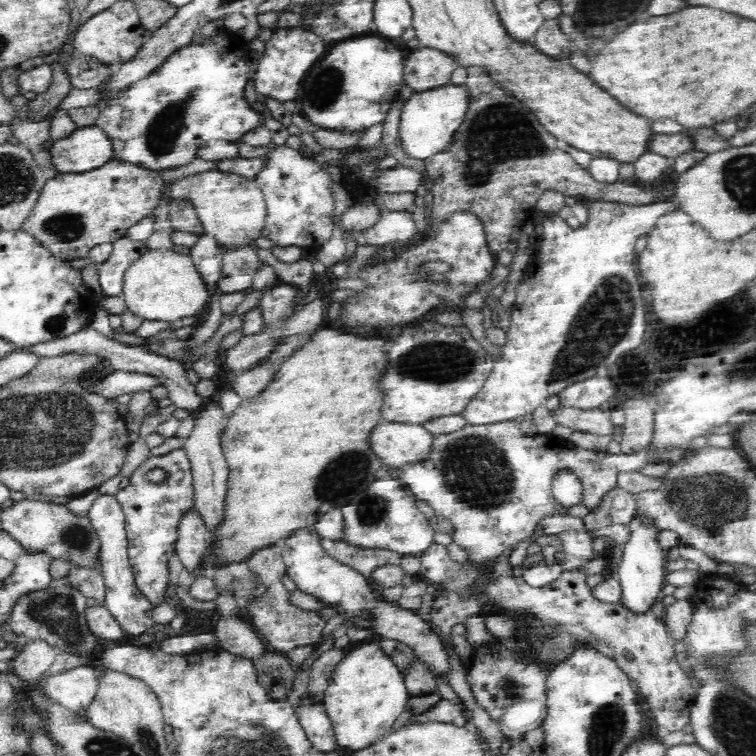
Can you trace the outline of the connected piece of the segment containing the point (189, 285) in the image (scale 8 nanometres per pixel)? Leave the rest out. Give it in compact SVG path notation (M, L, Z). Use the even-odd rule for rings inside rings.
M152 250L140 253L125 268L121 296L129 312L144 320L174 321L185 316L198 315L206 304L207 294L201 274L191 255L170 250Z

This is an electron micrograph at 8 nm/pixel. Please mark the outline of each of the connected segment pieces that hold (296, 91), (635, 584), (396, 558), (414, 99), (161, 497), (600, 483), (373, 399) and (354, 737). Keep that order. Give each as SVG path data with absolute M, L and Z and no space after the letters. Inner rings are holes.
M302 27L284 30L278 28L273 32L271 40L266 42L265 49L259 59L259 65L254 75L254 92L258 99L274 100L280 104L297 102L302 90L303 79L308 71L323 58L329 47Z
M637 517L630 522L632 530L630 540L623 549L623 562L617 567L617 577L624 588L623 604L636 611L651 608L652 603L662 595L661 591L665 582L666 551L653 539L656 528L652 528L644 519Z
M325 538L317 540L319 547L330 559L346 564L354 570L358 570L363 576L371 577L374 568L380 564L400 564L402 555L397 552L379 549L359 547L348 541L332 541Z
M450 84L439 90L414 93L403 103L400 112L398 142L404 156L425 162L436 154L445 152L454 140L454 133L464 121L467 101L468 93L464 85Z
M176 448L166 455L149 455L133 472L126 487L114 496L125 514L127 555L135 583L139 592L155 605L160 603L162 596L171 591L167 562L175 553L177 522L181 512L194 505L191 482L192 473L188 457L184 449ZM155 466L164 467L170 473L168 482L164 482L162 486L152 486L144 480L144 473Z
M509 420L496 424L466 424L449 433L438 433L431 436L430 450L416 464L406 464L400 468L400 481L408 486L417 499L426 500L434 509L435 516L444 516L454 525L453 540L468 550L468 561L484 563L504 554L504 549L534 536L538 522L545 516L552 516L563 509L556 505L551 497L554 478L562 472L573 474L582 485L579 504L588 514L598 514L608 494L621 491L618 487L620 474L640 472L648 464L678 462L686 452L686 445L660 445L650 443L640 450L621 454L609 454L604 458L602 470L594 471L591 460L593 451L573 446L568 440L558 439L554 435L538 434L534 438L524 436L519 429L519 420Z
M318 330L302 345L296 347L290 356L287 356L286 361L270 382L257 395L242 398L239 406L231 413L227 420L226 428L224 429L221 445L223 453L229 468L227 474L227 489L225 492L226 502L224 502L224 510L221 514L221 519L213 526L210 532L210 541L207 544L206 550L202 553L198 565L196 565L196 575L206 576L212 575L221 568L228 568L232 564L242 564L242 562L250 561L252 556L256 556L258 552L262 552L264 548L270 548L274 545L283 545L296 531L302 528L311 528L311 526L321 517L321 514L328 512L330 509L340 509L345 504L350 502L350 499L359 493L363 488L366 488L370 481L381 477L386 470L380 466L380 462L372 456L367 445L367 436L371 428L378 422L378 410L381 403L380 392L376 388L376 376L378 376L382 367L386 366L385 350L388 347L384 338L354 338L348 336L352 333L334 332L334 330Z
M360 642L349 647L346 658L331 672L323 692L323 704L331 722L335 748L343 753L357 751L382 738L394 726L396 718L404 712L408 692L404 686L400 669L372 642Z

